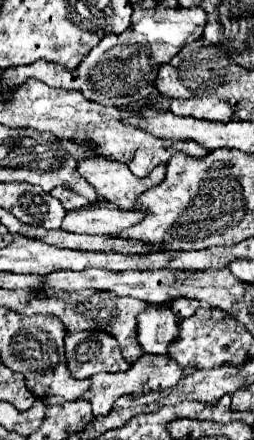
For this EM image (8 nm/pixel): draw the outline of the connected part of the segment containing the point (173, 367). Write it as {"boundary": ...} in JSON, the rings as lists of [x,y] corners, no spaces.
{"boundary":[[[142,355],[134,365],[130,365],[124,373],[96,373],[96,377],[90,379],[90,389],[80,397],[86,399],[92,405],[92,415],[108,415],[112,411],[112,405],[122,395],[144,395],[148,391],[162,391],[168,387],[174,387],[182,377],[182,369],[178,363],[170,357],[160,355]]]}

